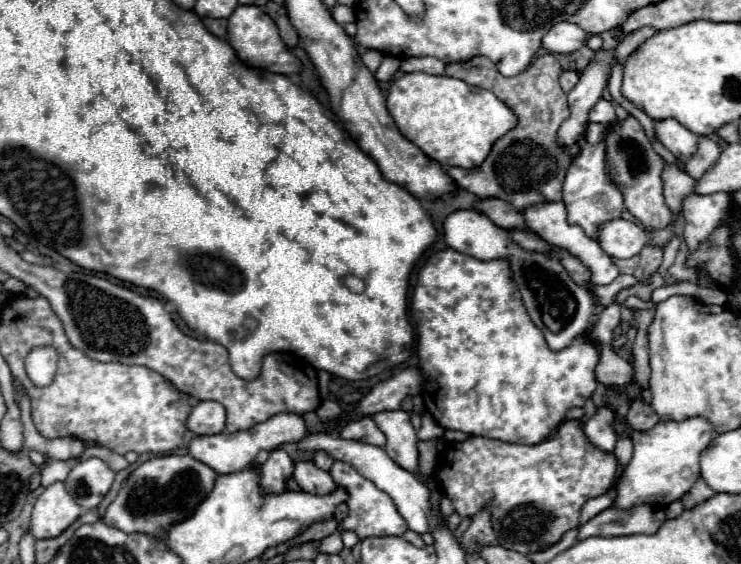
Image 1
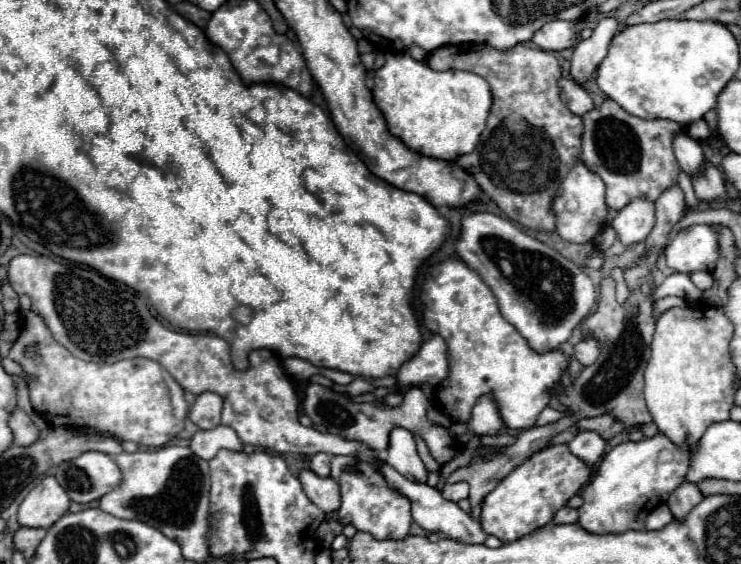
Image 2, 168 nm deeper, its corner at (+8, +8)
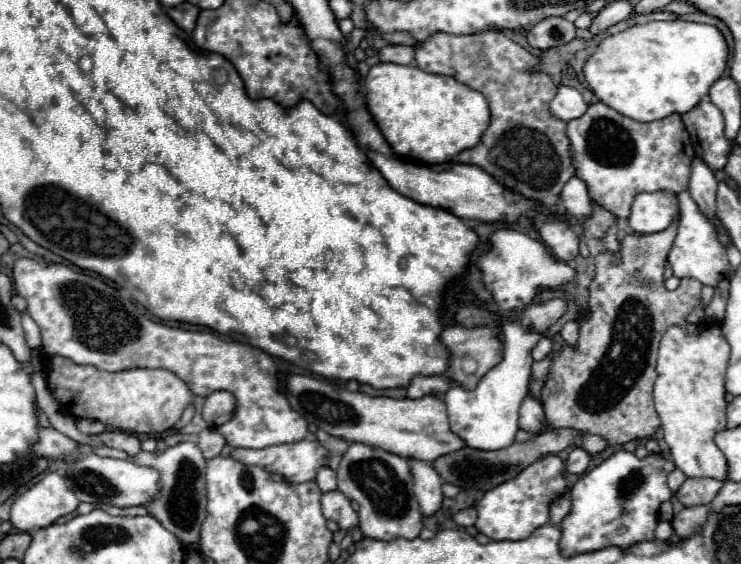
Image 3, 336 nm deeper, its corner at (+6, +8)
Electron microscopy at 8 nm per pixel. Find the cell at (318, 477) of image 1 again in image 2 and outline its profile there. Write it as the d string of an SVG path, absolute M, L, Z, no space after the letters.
M301 470L299 480L301 480L303 490L309 496L309 500L313 504L317 504L323 512L331 514L331 512L339 510L341 494L339 494L339 486L335 484L335 480L315 476L315 472L311 472L311 470Z

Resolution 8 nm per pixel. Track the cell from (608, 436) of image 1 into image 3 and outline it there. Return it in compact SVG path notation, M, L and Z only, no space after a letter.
M573 448L569 458L567 458L567 472L569 474L583 474L589 468L591 462L591 454L585 452L583 448Z

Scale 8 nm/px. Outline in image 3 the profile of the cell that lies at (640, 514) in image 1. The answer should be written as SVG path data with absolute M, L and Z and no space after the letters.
M561 496L561 498L557 498L553 504L551 504L551 524L555 524L555 526L559 526L561 524L561 520L567 516L571 512L571 500L569 500L569 496Z

